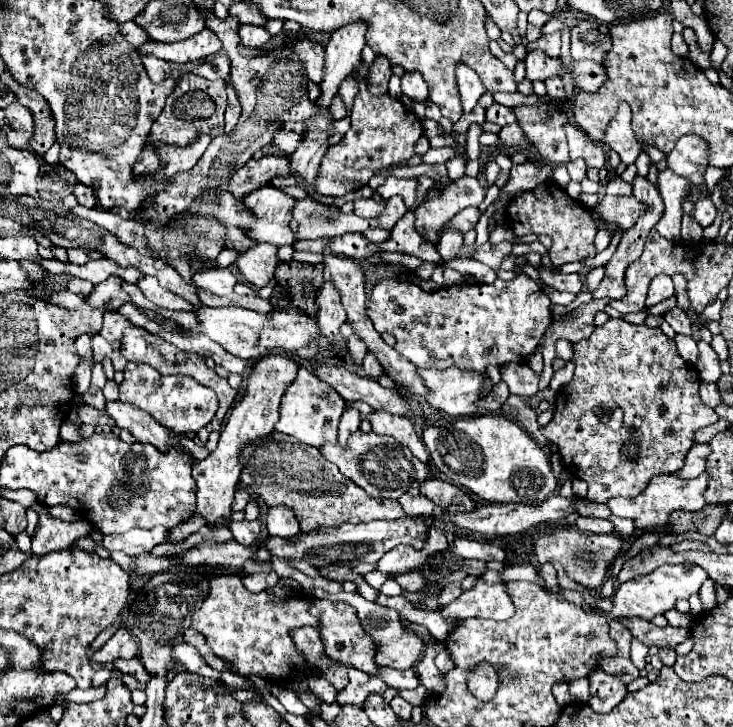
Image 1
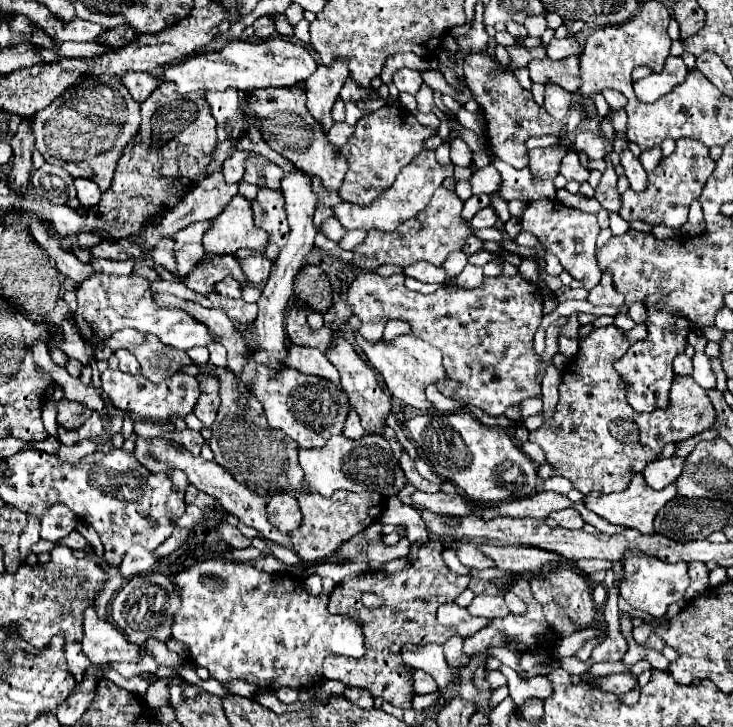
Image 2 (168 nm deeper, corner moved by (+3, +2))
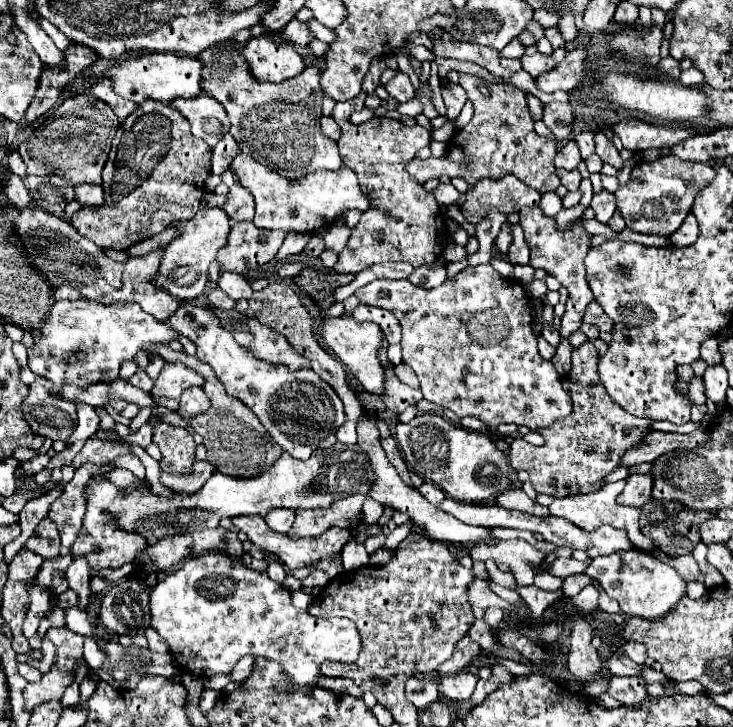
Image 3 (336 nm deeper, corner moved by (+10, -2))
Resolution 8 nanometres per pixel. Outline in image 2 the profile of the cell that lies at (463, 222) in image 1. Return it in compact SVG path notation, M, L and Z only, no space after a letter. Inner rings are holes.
M483 208L471 218L471 224L476 229L491 228L495 226L495 222L497 222L497 214L493 208Z

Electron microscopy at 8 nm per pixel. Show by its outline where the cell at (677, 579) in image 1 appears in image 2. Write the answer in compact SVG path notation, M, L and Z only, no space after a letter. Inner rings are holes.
M625 550L623 552L623 582L621 582L621 596L635 608L641 610L653 618L663 618L667 614L667 608L673 602L683 600L687 588L689 588L689 574L687 574L687 562L679 564L667 564L659 558L653 558L649 554L643 554L639 550Z

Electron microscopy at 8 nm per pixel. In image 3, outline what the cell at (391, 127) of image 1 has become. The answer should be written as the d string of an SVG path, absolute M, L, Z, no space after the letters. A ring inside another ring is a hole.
M372 118L360 126L348 122L342 126L342 136L338 140L342 162L356 172L370 206L352 228L352 236L334 266L336 272L358 274L372 264L388 260L430 266L442 256L448 244L448 230L440 216L438 202L432 194L422 190L422 186L416 186L404 168L406 162L430 142L430 130L424 126L416 124L408 128L394 118Z

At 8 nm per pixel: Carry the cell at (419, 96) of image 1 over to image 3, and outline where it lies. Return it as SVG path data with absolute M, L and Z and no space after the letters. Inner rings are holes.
M404 72L396 74L384 88L386 88L386 92L388 92L394 100L398 100L398 102L408 102L408 100L414 98L414 88L412 88L412 84L410 84L410 78L408 78Z

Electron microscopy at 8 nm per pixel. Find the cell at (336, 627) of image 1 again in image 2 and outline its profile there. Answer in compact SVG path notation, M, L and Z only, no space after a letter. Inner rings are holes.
M429 540L425 544L415 542L409 552L411 568L401 572L368 571L359 578L347 578L335 586L331 592L329 610L333 614L349 614L357 618L365 626L365 656L359 660L343 658L343 656L329 656L323 662L323 676L329 680L339 680L349 686L359 686L369 690L373 696L381 696L389 700L393 706L401 710L411 708L411 700L415 696L411 686L411 668L401 658L401 648L407 642L413 644L445 644L453 634L455 628L443 626L437 622L435 612L439 604L453 602L469 584L471 576L457 576L453 574L443 562L445 544L441 540ZM372 592L380 594L385 599L383 608L365 608L361 594Z

